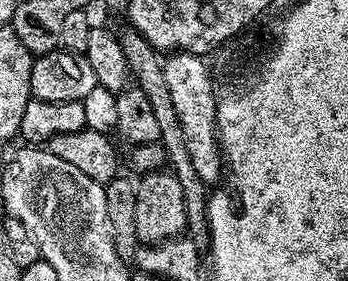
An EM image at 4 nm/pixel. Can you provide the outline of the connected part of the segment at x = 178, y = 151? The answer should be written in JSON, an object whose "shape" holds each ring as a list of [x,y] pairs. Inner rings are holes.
{"shape":[[[132,31],[129,35],[120,37],[119,45],[125,56],[130,75],[134,83],[145,90],[145,98],[153,105],[153,114],[157,118],[157,126],[161,129],[159,143],[163,145],[167,155],[169,170],[181,182],[181,194],[185,194],[185,214],[187,215],[187,232],[196,244],[203,246],[208,243],[207,202],[209,199],[208,185],[193,170],[193,162],[189,162],[189,150],[185,150],[185,134],[181,134],[181,122],[177,122],[177,110],[173,110],[173,102],[169,95],[169,86],[165,86],[163,63],[160,53],[140,32]]]}

